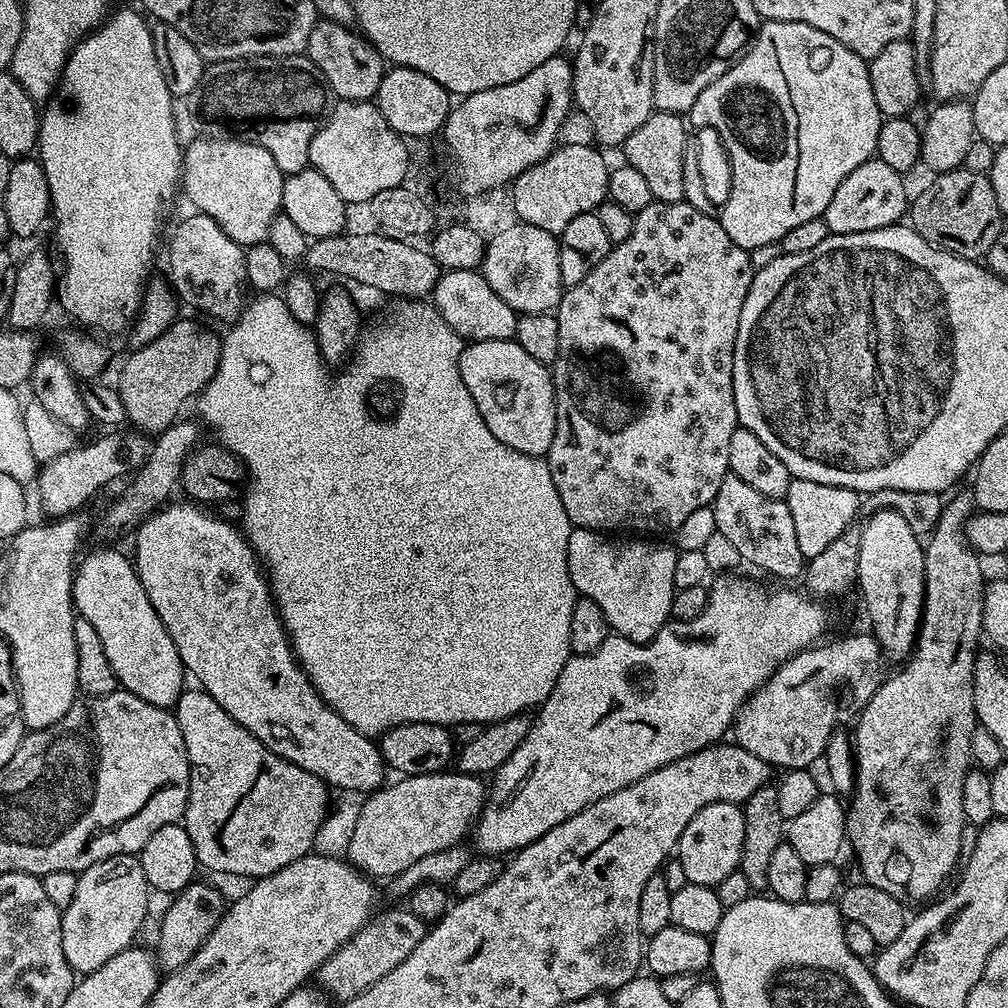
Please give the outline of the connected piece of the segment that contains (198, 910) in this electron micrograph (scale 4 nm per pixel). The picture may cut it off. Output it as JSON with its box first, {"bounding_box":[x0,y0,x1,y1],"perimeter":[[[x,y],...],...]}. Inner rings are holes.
{"bounding_box":[154,882,226,973],"perimeter":[[[193,882],[175,897],[176,900],[164,912],[160,920],[160,937],[156,940],[154,955],[161,973],[176,972],[206,942],[206,938],[218,926],[226,911],[226,899],[212,884]]]}

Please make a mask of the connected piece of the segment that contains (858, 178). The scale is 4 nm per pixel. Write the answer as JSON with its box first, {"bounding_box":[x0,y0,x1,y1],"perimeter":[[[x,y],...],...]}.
{"bounding_box":[822,158,910,236],"perimeter":[[[878,158],[862,162],[862,166],[854,170],[854,174],[846,174],[842,186],[834,190],[830,206],[826,206],[822,219],[826,222],[829,233],[833,236],[858,234],[901,223],[910,208],[910,192],[908,196],[907,190],[904,189],[904,180],[905,177],[901,173],[890,170],[890,166],[886,166],[886,162]]]}

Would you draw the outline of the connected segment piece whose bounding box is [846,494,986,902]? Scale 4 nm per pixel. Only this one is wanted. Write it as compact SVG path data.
M971 495L956 496L945 503L942 514L938 518L935 528L932 529L924 544L924 615L920 618L920 632L916 636L916 647L906 663L892 677L881 679L880 689L870 698L870 702L855 717L856 734L854 733L854 749L856 761L856 784L854 795L851 797L852 805L849 803L846 808L846 819L848 830L846 833L847 843L850 848L856 851L856 860L860 863L860 872L863 883L870 886L878 886L878 890L886 890L894 898L902 902L908 900L924 900L935 897L941 891L940 887L948 880L952 871L957 871L962 860L960 847L964 844L964 828L966 821L962 810L962 782L966 778L968 769L972 764L970 754L970 734L978 726L976 711L974 710L974 666L978 655L980 640L984 630L984 619L982 618L982 606L984 605L984 589L986 587L986 575L981 557L976 549L968 544L964 537L964 523L974 514L974 501Z

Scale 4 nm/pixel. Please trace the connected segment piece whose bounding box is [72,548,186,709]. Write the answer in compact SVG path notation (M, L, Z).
M100 548L83 560L84 557L74 572L72 603L79 619L90 622L90 626L98 630L98 638L102 638L102 646L106 646L106 659L114 670L117 685L154 706L171 709L186 688L184 664L178 658L178 650L162 626L154 606L150 606L150 598L146 598L146 590L138 578L135 563L112 548Z

